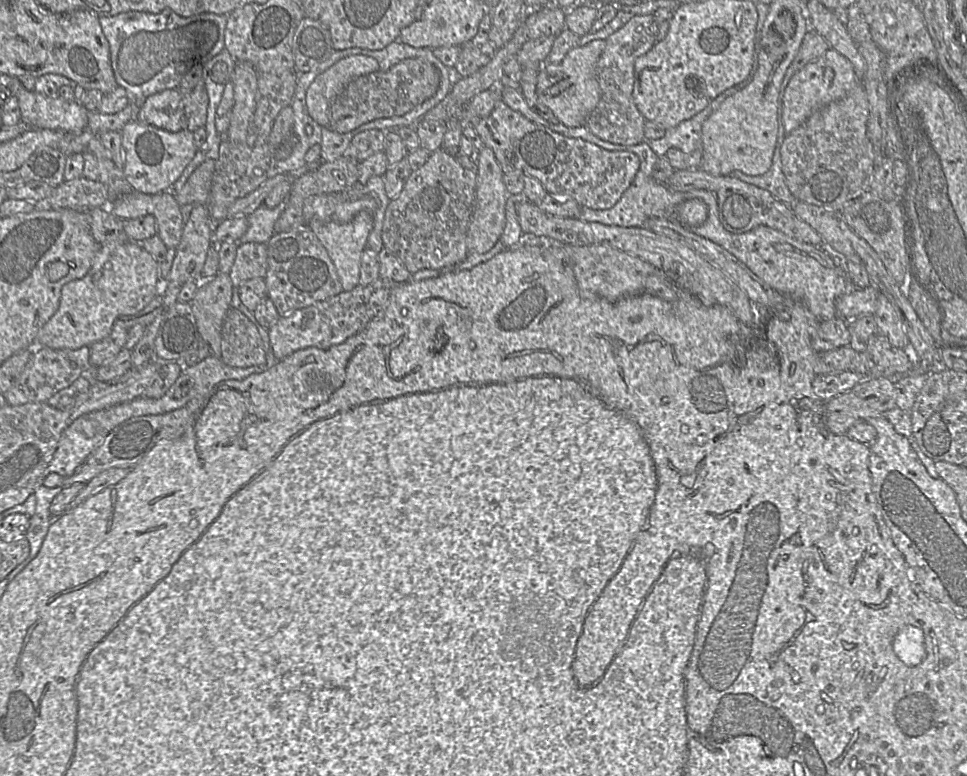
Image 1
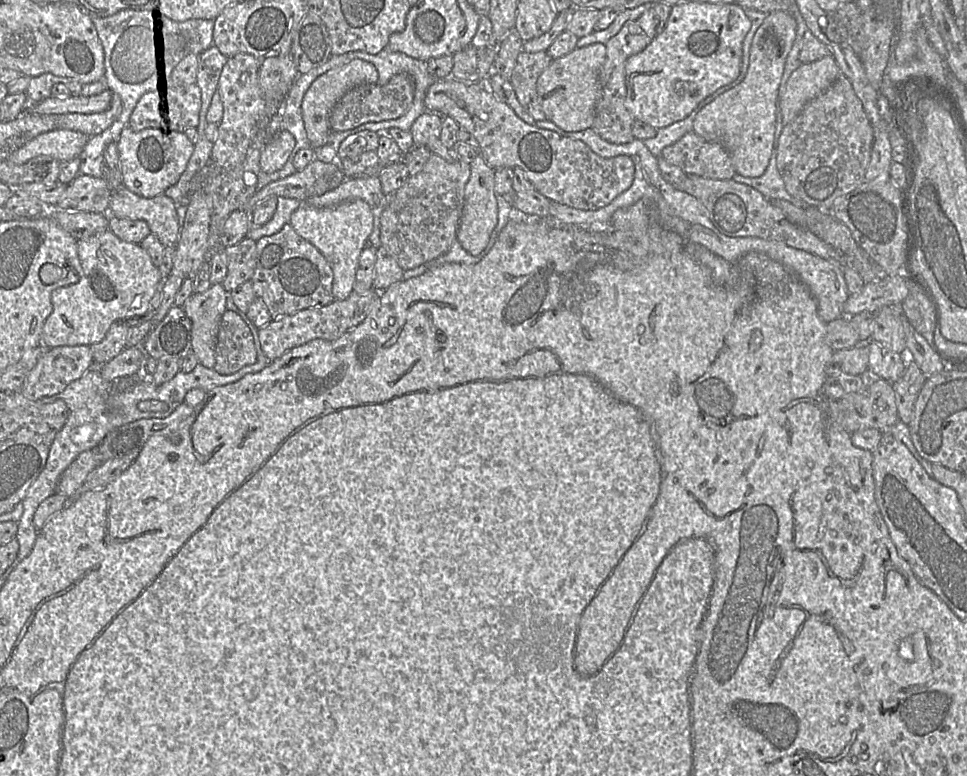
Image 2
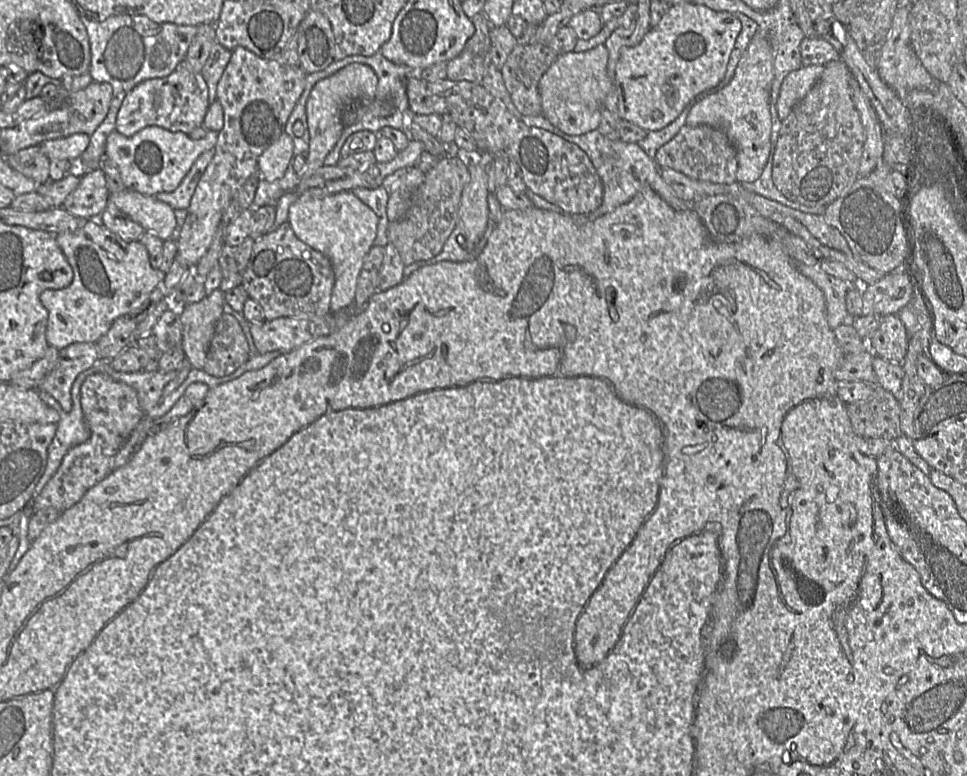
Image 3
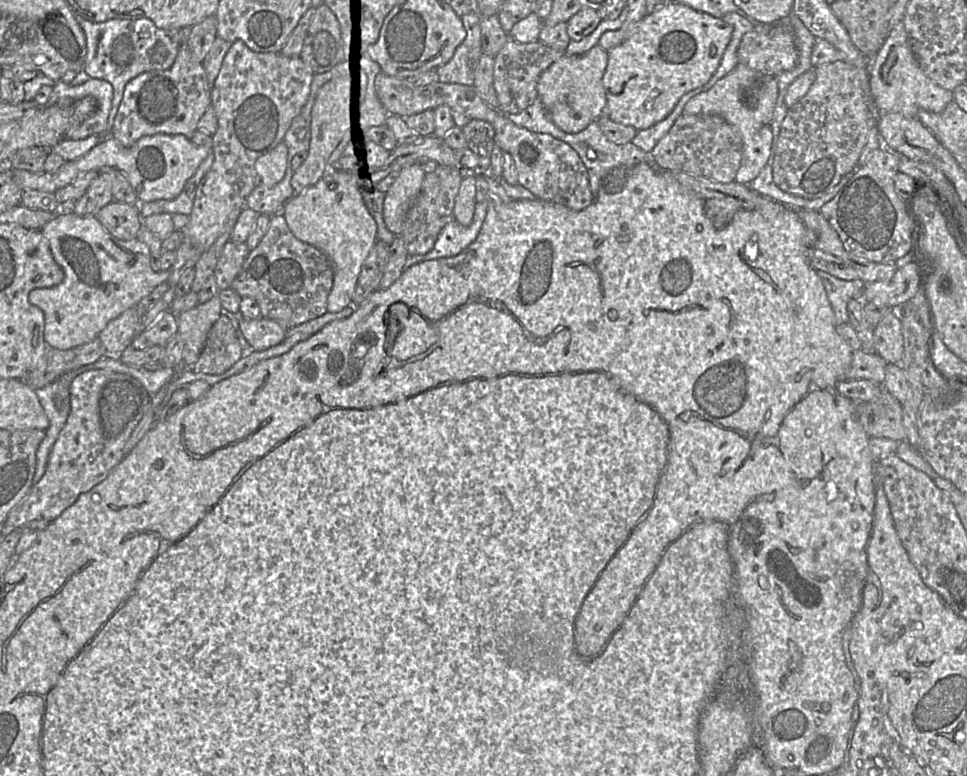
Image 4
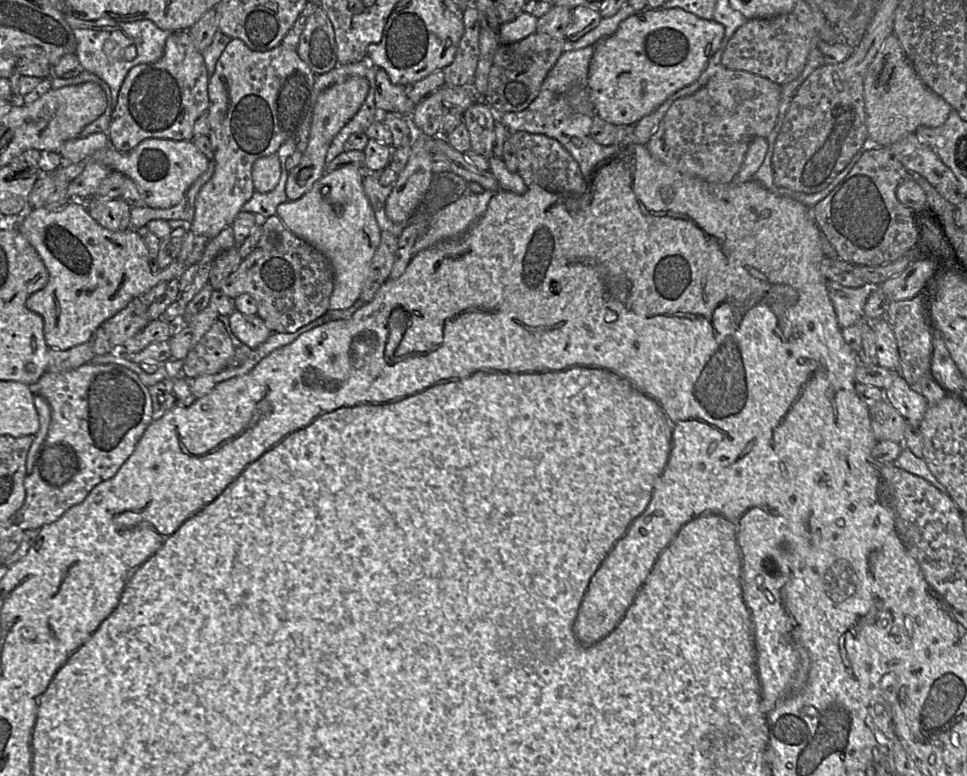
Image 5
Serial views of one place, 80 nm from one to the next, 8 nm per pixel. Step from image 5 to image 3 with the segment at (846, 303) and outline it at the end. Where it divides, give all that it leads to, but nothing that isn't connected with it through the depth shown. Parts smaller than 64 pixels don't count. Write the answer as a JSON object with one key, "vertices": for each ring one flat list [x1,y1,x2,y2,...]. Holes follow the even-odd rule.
{"vertices":[[802,262,795,263,797,269,824,294,826,303,827,321,833,330,850,320,846,308,846,294,854,282,846,282,826,273,819,266,810,266]]}

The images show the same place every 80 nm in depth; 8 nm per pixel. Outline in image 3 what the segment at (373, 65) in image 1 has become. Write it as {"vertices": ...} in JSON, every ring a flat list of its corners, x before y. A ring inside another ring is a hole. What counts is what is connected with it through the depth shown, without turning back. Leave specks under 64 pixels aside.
{"vertices":[[352,63,314,85,306,104,310,138,308,159,303,169,297,173,300,179,309,178,324,165,326,156,334,148,345,128,342,122,345,108,356,101,374,99,377,83,378,77,371,67,361,63]]}

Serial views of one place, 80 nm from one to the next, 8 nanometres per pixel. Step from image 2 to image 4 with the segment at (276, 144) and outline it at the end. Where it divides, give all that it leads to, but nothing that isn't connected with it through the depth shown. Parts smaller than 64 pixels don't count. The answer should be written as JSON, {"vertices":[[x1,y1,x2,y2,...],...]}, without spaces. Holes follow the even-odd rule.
{"vertices":[[281,141,271,151,259,157,254,164,258,183,272,188,284,177,287,168,287,146]]}

